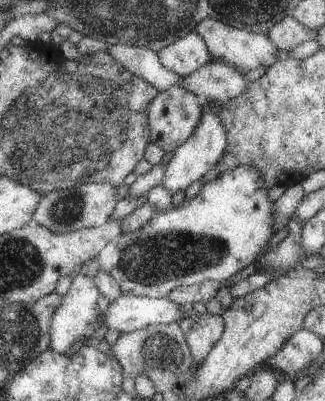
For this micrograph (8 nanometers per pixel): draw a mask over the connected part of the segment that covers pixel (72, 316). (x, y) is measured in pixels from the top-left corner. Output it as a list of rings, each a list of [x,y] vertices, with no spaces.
[[[80,274],[73,277],[64,303],[56,310],[50,324],[51,350],[64,355],[69,346],[93,334],[98,321],[95,300],[100,292],[97,289],[93,278]]]

